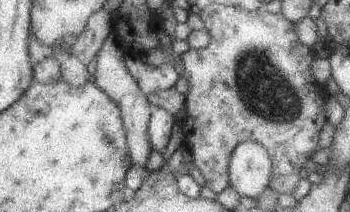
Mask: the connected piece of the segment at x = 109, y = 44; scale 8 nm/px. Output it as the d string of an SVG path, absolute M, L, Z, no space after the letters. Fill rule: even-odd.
M113 31L107 34L95 56L93 82L98 90L101 90L111 101L118 105L131 164L136 164L136 166L142 168L148 162L148 156L150 156L152 150L147 133L147 124L153 109L151 100L145 94L142 94L136 81L130 76L130 72L124 64L124 50L118 46Z

